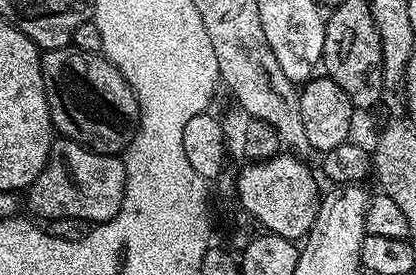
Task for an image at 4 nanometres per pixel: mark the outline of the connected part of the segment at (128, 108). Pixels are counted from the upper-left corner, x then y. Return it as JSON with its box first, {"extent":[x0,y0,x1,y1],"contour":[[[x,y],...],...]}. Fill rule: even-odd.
{"extent":[40,47,140,154],"contour":[[[65,47],[47,50],[41,56],[40,66],[53,130],[60,137],[69,137],[96,153],[123,154],[140,126],[140,108],[128,80],[108,58]]]}

